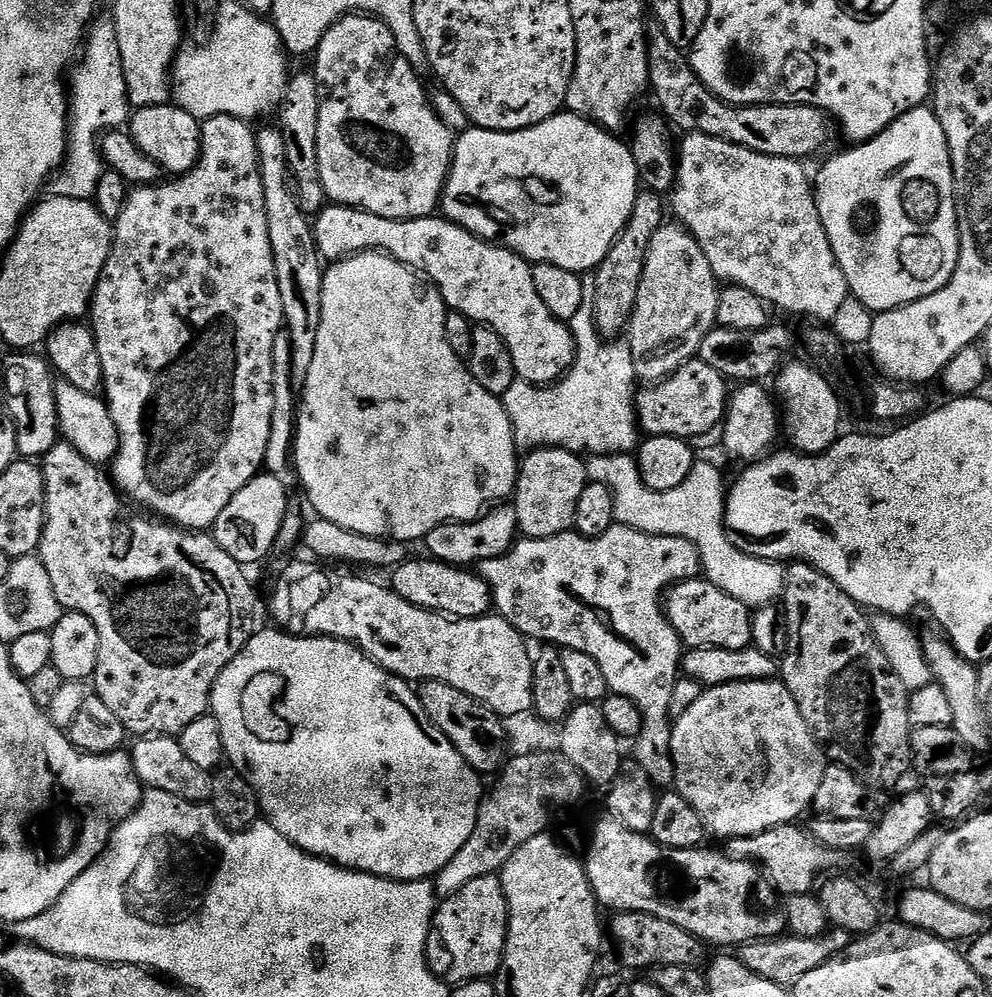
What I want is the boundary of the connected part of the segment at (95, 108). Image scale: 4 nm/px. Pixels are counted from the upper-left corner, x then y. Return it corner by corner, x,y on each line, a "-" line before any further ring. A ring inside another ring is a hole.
99,17
89,27
80,61
70,74
68,151
59,172
51,179
51,193
60,197
93,199
104,171
100,139
107,131
125,127
130,119
126,78
117,30
111,17

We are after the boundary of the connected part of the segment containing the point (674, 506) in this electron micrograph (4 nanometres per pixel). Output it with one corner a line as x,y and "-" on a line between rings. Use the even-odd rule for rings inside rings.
631,455
588,456
588,479
593,484
605,484
614,494
616,524
624,524
651,536
681,536
698,550
703,575
711,584
726,594
738,598
738,602
755,610
763,605
779,601
784,594
783,563
775,560
759,560
747,556
730,542
724,531
724,505
726,483
724,476
712,464
697,462
690,470
682,486
674,490
655,492
642,482
640,467

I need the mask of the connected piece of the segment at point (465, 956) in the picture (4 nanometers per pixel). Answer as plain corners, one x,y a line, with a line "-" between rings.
499,875
474,878
462,890
439,901
434,932
452,959
453,981
487,980
495,977
504,961
508,937
508,903

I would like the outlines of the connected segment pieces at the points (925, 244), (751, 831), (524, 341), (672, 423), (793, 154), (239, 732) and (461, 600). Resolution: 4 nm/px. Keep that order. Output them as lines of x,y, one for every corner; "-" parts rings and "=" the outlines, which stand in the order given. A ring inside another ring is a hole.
921,106
899,116
885,132
872,140
857,143
849,152
836,156
824,164
824,169
814,176
814,191
818,214
822,218
822,226
830,238
830,246
834,250
834,258
838,258
838,266
842,266
842,274
848,283
849,293
861,300
871,312
879,314
900,308
915,300
926,298
938,290
942,290
950,282
960,257
960,227
956,217
956,183
952,169
952,155
948,149
948,139
942,130
942,122
938,122
935,111
931,107
=
775,679
771,680
747,680
746,682
734,682
733,684
720,684
717,688
710,688
704,691
701,691
700,697
696,699
695,702
686,709
682,715
675,717
673,726
672,726
672,750
670,753
672,757
672,771
674,773
674,788
675,791
680,793
682,798
686,798
686,802
690,802
690,806
694,806
694,810
698,810
698,818
702,818
704,823
705,833
711,834
712,832
716,836
721,836
725,842
731,842
736,840
739,836
757,836
762,834
766,830
771,828
777,828
783,824
790,824
796,821
799,821
799,816
807,810
811,804
815,805
817,803
818,797
820,795
820,787
824,781
824,770
826,767
825,757
822,755
822,749
819,744
816,743
816,737
810,729
808,729
808,723
802,718
802,714
798,710
798,706
794,702
794,698
790,694
790,690
782,682
777,682
=
333,203
321,208
315,217
314,235
316,251
325,261
344,260
358,252
385,252
408,268
419,270
439,290
449,309
462,313
477,325
493,328
503,338
510,350
510,358
514,358
517,377
527,384
555,384
571,368
576,357
576,339
572,337
571,327
546,310
546,302
538,298
538,289
534,286
532,264
523,260
517,252
485,242
440,214
417,220
391,220
378,218
378,214
370,214
361,208
345,208
343,204
=
698,358
688,360
671,376
665,376
663,380
645,388
648,389
645,392
643,389
634,403
639,431
648,436
677,436
683,440
693,438
692,436
704,436
715,424
717,427
723,421
726,415
726,405
730,399
730,388
724,377
718,374
718,370
714,370
714,366
=
652,22
647,25
646,39
648,42
648,82
651,95
656,95
660,103
659,111
673,129
681,128
681,133
697,132
706,134
710,138
725,140
731,144
742,146
746,150
754,150
758,154
767,156
781,156
787,160
807,161
807,156
820,152
832,140
832,128
834,132
834,121
827,112
814,106
805,104
750,104
737,106
727,104
720,100
705,86
694,74
692,64
688,61
685,49
680,48
660,29
660,25
=
288,630
268,631
257,631
226,666
226,670
222,670
216,685
212,687
210,705
210,714
218,722
218,730
222,734
227,763
238,769
248,779
248,785
259,794
260,807
267,823
273,824
303,852
330,860
342,868
368,872
371,876
384,876
388,880
426,880
435,877
450,862
450,858
454,858
454,854
466,846
470,834
474,834
482,799
482,788
480,792
480,784
476,781
479,780
477,773
465,764
462,754
454,750
450,738
446,738
446,734
442,734
442,730
430,722
413,685
388,672
380,664
375,664
361,648
333,636
293,634
=
409,558
391,569
392,591
414,606
439,612
454,620
477,620
480,616
489,615
493,607
492,591
480,575
464,566
444,564
431,558
423,559

